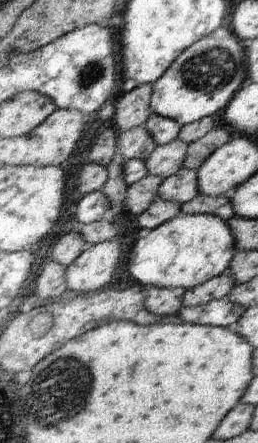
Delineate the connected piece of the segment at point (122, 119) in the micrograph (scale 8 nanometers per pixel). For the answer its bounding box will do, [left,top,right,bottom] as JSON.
[114,84,153,132]

